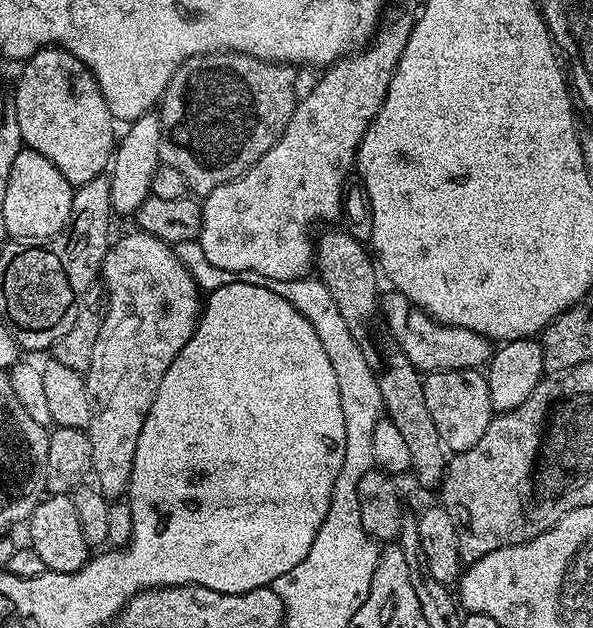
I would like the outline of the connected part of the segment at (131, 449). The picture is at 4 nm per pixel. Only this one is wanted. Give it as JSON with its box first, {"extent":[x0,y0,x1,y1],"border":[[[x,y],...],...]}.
{"extent":[85,229,201,501],"border":[[[131,229],[128,235],[117,239],[108,246],[103,258],[101,283],[105,288],[107,304],[101,333],[97,333],[91,364],[85,373],[87,392],[91,398],[91,420],[85,428],[93,449],[91,469],[94,482],[108,501],[119,501],[126,496],[141,425],[145,425],[153,397],[157,397],[157,389],[161,389],[165,369],[173,365],[173,359],[181,353],[181,349],[185,349],[185,341],[193,337],[201,314],[201,288],[195,284],[189,269],[185,269],[172,244],[138,229]]]}

